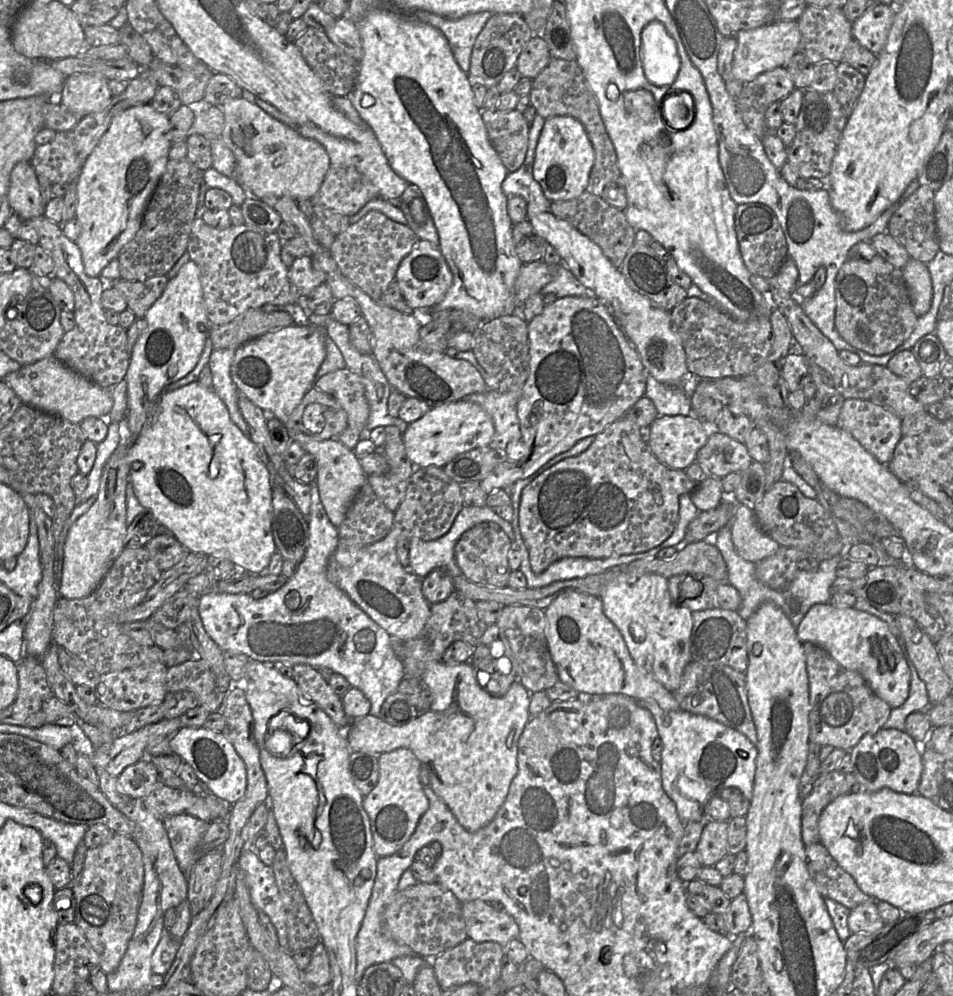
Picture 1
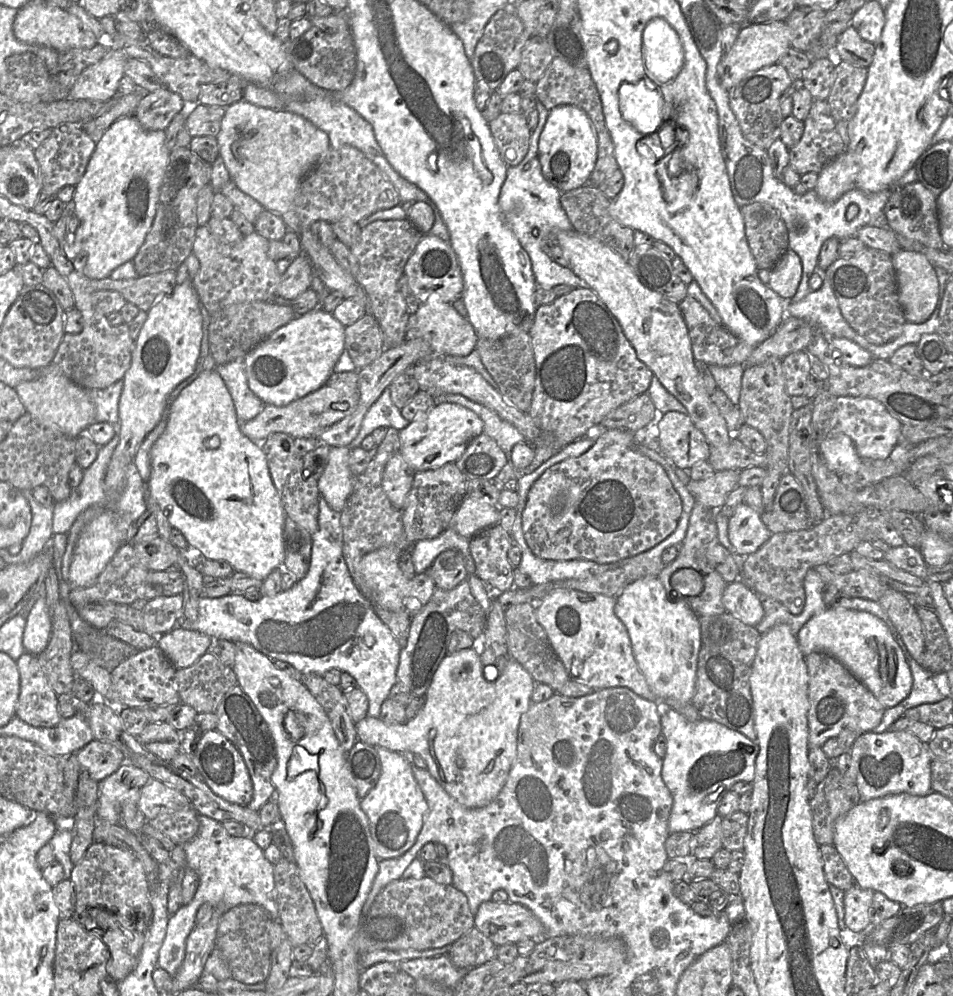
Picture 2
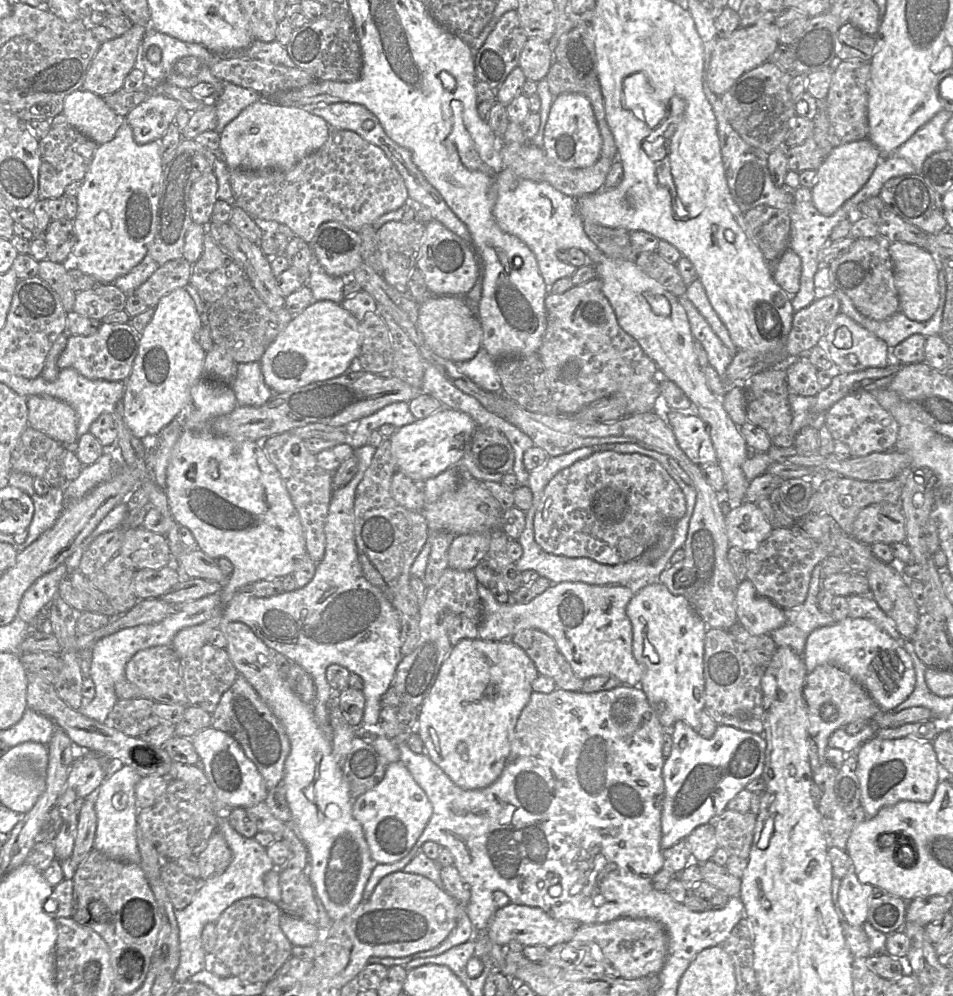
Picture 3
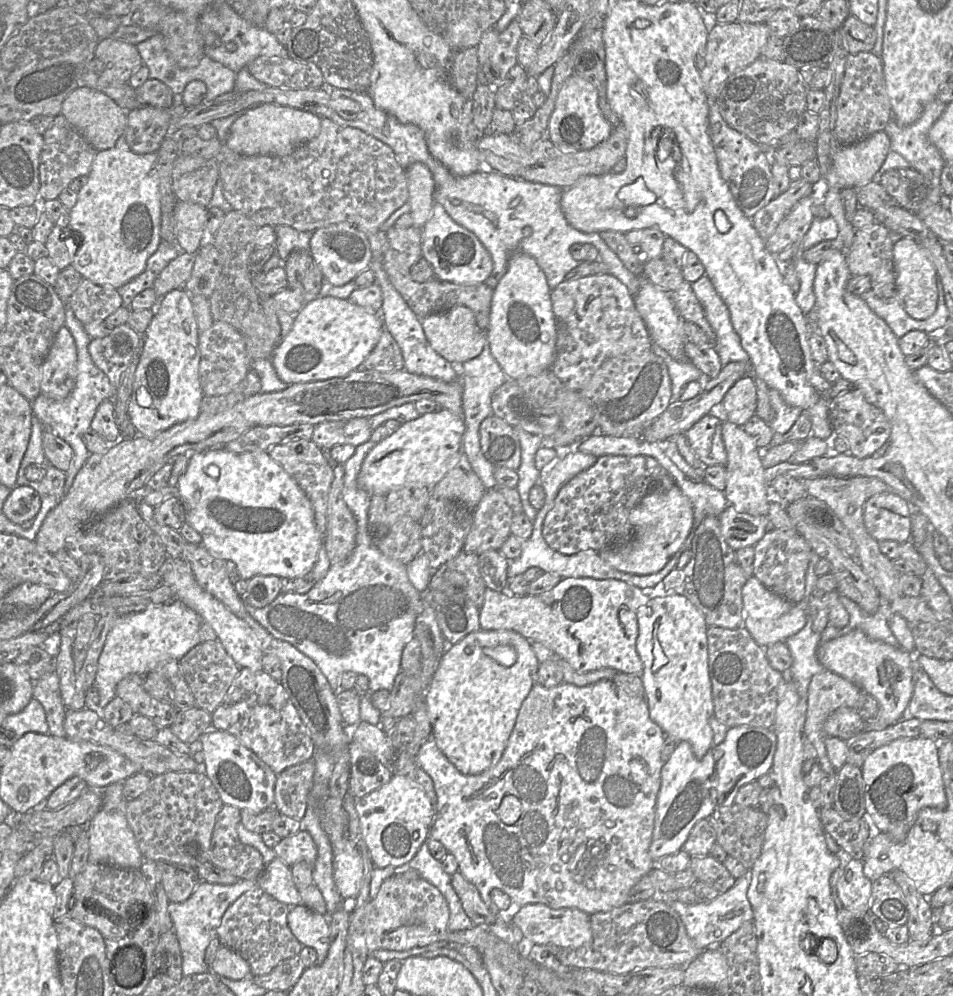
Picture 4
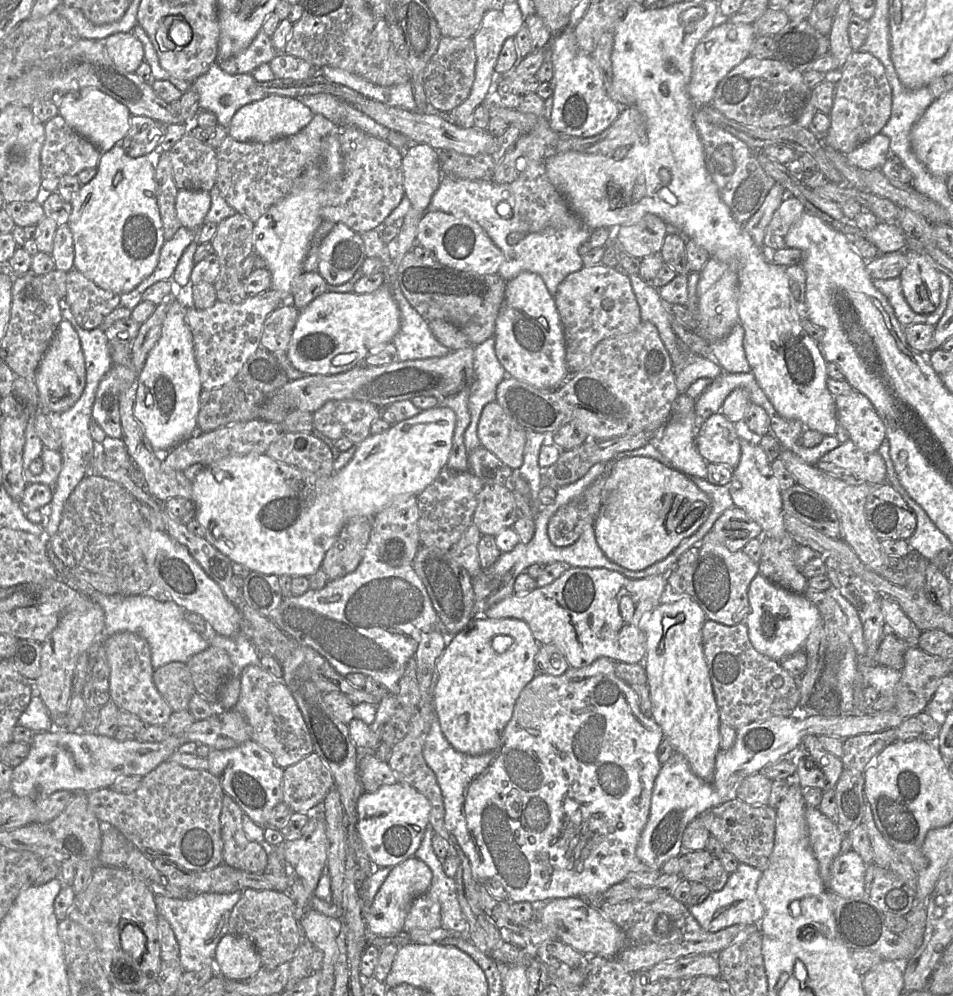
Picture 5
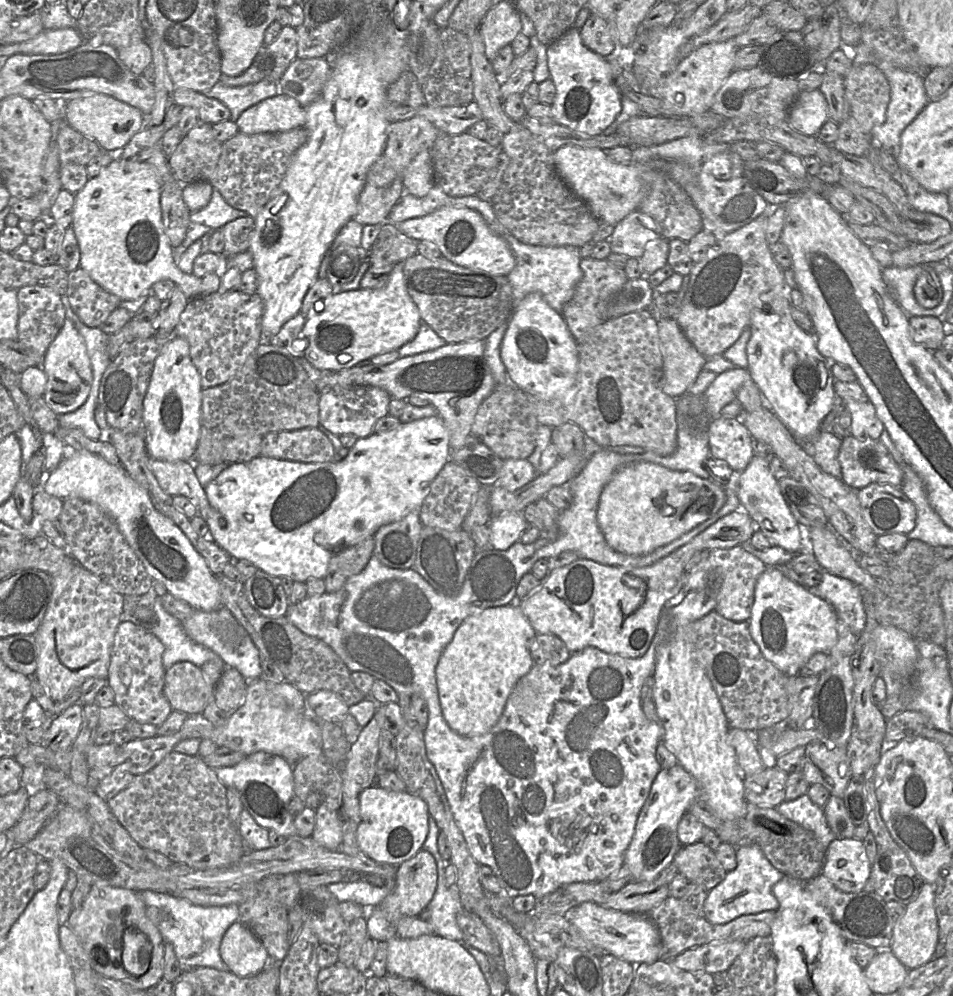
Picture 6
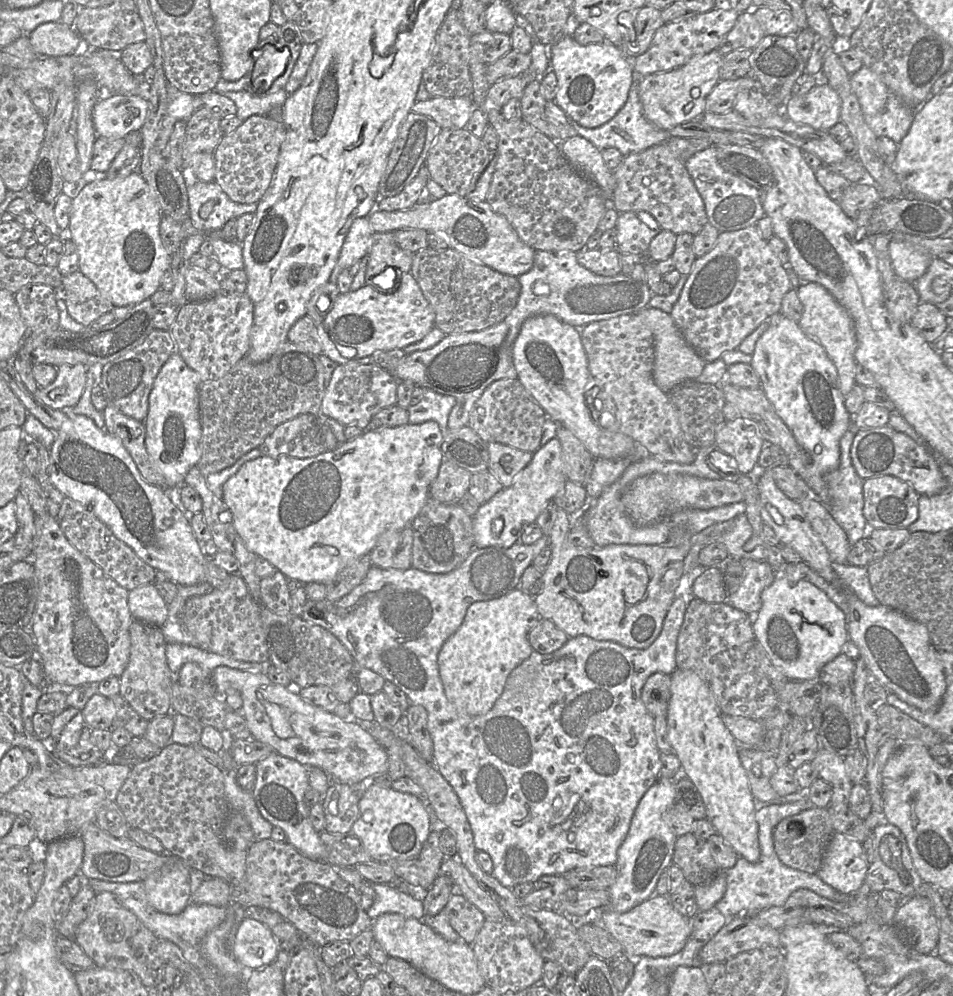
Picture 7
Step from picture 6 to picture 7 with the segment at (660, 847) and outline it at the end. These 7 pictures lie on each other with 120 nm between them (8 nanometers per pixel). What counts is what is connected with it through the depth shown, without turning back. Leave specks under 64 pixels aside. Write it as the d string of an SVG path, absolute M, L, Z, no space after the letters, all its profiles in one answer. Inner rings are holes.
M659 778L657 782L651 786L638 802L631 818L628 832L620 845L617 852L616 879L614 883L607 889L610 895L610 901L607 907L590 911L587 916L592 924L599 924L599 914L603 909L609 909L617 913L624 913L633 907L642 903L656 892L656 885L660 876L673 863L674 846L677 837L667 823L667 812L675 803L675 779Z

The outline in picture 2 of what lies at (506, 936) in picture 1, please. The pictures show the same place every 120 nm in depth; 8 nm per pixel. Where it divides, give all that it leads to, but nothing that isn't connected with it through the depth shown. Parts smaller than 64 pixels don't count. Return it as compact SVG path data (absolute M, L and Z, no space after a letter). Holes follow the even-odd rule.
M482 903L474 917L474 928L497 947L533 940L536 944L547 938L545 927L535 914L519 903Z

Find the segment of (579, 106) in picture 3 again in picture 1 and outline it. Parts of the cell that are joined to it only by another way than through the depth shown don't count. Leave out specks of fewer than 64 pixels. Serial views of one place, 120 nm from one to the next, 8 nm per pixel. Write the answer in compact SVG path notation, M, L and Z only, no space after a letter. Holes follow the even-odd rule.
M568 115L545 119L535 151L533 177L549 201L572 200L585 192L593 164L594 148L579 120Z

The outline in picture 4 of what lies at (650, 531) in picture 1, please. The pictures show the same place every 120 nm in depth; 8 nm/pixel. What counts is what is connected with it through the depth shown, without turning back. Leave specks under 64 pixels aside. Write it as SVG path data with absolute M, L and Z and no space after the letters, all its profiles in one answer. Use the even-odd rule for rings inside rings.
M604 455L596 462L567 482L558 492L553 508L547 513L542 534L547 544L564 555L573 555L580 551L592 549L597 552L626 543L633 536L630 522L631 511L650 491L667 490L675 484L670 474L650 456Z

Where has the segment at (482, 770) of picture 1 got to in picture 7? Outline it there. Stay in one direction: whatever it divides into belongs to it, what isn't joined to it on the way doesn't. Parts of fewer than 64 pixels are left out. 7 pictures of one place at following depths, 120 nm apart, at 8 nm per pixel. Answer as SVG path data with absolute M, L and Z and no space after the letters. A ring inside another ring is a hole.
M519 588L502 597L470 605L462 624L446 640L438 656L445 695L459 712L478 716L493 708L511 672L533 652L528 635L540 618L534 597Z

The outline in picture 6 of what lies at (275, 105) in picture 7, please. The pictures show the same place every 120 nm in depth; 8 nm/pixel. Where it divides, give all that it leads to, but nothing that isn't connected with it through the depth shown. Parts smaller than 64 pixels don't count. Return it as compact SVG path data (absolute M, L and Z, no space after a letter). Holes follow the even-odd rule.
M261 80L245 86L231 87L218 81L211 89L202 92L225 104L230 112L230 120L236 122L243 111L249 107L280 93L276 82Z

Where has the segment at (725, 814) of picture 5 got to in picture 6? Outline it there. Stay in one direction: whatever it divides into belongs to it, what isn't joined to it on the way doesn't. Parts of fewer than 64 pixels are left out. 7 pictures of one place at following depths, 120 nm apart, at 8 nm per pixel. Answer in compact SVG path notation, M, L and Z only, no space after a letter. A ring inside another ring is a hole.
M699 796L691 803L688 813L705 827L712 829L722 842L736 848L757 845L769 862L784 875L807 882L821 874L827 848L818 842L811 831L785 818L776 808L764 808L748 803L744 817L736 820L723 820Z

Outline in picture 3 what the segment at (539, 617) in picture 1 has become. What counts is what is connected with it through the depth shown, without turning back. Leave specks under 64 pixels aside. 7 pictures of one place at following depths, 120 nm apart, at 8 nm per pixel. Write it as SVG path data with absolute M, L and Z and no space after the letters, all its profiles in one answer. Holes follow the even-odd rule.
M525 629L514 634L510 640L526 652L539 675L554 680L557 689L581 692L584 680L576 676L549 635L537 629Z

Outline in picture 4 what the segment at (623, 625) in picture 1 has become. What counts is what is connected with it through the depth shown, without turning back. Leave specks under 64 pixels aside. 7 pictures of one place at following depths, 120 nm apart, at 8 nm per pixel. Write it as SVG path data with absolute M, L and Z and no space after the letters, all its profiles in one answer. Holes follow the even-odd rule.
M667 594L665 596L658 596L651 598L647 606L651 608L650 616L638 616L638 637L636 641L637 653L643 663L641 679L644 685L645 700L648 705L650 718L654 721L667 735L672 736L677 741L686 741L690 744L692 751L696 758L703 758L706 753L713 746L713 732L710 726L710 718L714 716L714 706L711 692L711 681L708 668L708 643L707 643L707 628L703 614L683 595Z

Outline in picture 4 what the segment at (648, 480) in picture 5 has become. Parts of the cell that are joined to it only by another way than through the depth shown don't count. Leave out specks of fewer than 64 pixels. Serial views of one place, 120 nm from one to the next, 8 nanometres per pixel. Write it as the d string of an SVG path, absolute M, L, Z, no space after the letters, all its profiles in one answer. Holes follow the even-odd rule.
M673 485L667 490L655 489L645 495L631 511L630 522L633 526L633 536L631 539L622 545L601 550L599 552L600 557L609 566L625 573L636 575L652 574L660 571L666 565L690 534L694 523L693 506L677 485Z

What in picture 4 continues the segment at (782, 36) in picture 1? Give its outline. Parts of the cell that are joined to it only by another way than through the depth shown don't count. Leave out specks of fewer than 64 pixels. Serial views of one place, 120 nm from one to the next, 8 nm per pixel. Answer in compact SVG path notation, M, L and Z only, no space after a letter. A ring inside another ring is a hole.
M732 22L716 23L710 30L706 43L704 67L700 72L703 90L707 97L717 98L727 79L761 57L761 51L769 38L766 23Z

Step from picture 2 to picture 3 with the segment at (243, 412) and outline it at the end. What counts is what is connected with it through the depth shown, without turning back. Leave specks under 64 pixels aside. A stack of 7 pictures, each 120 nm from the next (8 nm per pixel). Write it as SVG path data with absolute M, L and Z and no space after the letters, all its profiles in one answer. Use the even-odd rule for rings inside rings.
M260 362L238 363L236 378L230 387L241 406L259 407L275 395L264 381Z

